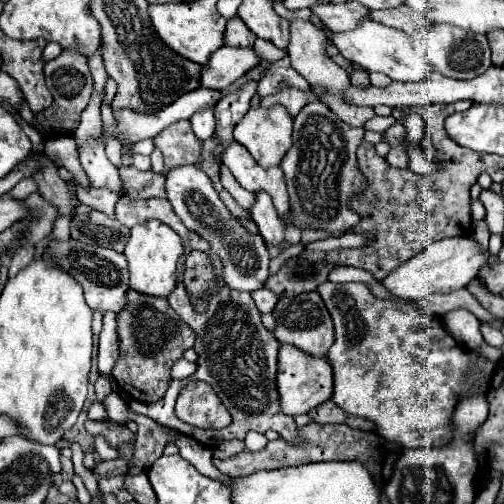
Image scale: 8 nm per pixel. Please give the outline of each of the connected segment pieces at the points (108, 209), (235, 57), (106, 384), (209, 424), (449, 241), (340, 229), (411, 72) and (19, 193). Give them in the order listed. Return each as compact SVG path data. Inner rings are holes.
M78 186L76 196L82 204L88 204L92 210L104 212L108 218L114 218L114 204L118 200L118 196L114 192L108 192L104 188L96 190L96 188L80 188Z
M222 46L216 50L210 60L202 66L200 86L210 90L226 90L234 80L244 76L250 68L258 64L254 48L230 48Z
M100 376L96 380L96 398L102 400L104 396L108 396L112 392L112 380L108 376Z
M178 400L178 418L188 420L196 428L220 430L230 424L230 412L222 400Z
M468 236L444 238L440 242L434 242L432 246L428 246L426 250L422 250L414 258L410 258L408 262L394 268L382 280L382 284L390 292L392 298L418 302L418 300L426 298L432 292L452 292L456 288L468 286L476 278L476 272L478 272L478 268L484 260L488 260L488 256L484 256L478 250L478 246L472 238L468 238Z
M310 102L300 110L294 120L294 144L280 164L294 210L290 218L296 226L306 224L328 230L332 236L342 236L360 220L356 212L348 210L346 202L364 186L364 178L356 176L356 148L364 134L364 128L352 128L332 116L322 102Z
M360 20L360 24L354 30L332 32L330 42L340 50L340 54L346 60L360 64L368 72L382 72L398 82L420 82L424 78L428 78L428 74L432 72L432 64L414 52L412 42L406 32L388 28L380 22Z
M24 178L24 180L20 180L10 192L8 192L8 196L12 198L12 200L22 200L22 198L26 198L26 196L30 196L32 192L36 192L38 188L36 188L36 184L34 184L34 180L30 180L30 178Z

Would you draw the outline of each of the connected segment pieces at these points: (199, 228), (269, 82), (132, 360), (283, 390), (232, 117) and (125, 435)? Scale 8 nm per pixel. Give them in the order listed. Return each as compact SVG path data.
M198 166L170 170L166 174L166 192L174 212L184 222L184 226L204 238L210 244L210 252L222 260L222 282L230 290L254 292L264 286L270 264L266 242L260 234L252 234L240 224L240 220L220 200L218 192L212 186L212 180Z
M286 54L282 60L276 60L272 62L270 67L264 72L262 78L260 78L260 88L258 88L258 94L264 98L272 92L278 90L278 86L288 80L288 84L292 86L298 86L298 88L310 88L310 84L300 78L292 68L290 68L290 56Z
M128 288L126 294L126 306L116 316L120 356L112 368L112 378L134 400L152 404L164 398L170 382L170 368L178 358L182 358L186 348L194 346L194 332L180 322L180 318L174 318L176 314L164 298L144 296L132 288Z
M282 344L280 352L278 352L276 386L278 386L282 414L290 414L290 416L306 414L312 408L320 406L322 402L330 400L330 396L332 396L332 368L328 368L326 358L312 358L308 354L302 354L298 348L292 348L290 344Z
M246 82L242 88L224 94L224 98L216 104L216 134L220 138L220 146L214 150L216 158L232 142L232 130L238 124L238 120L248 112L250 100L256 94L258 82Z
M86 420L86 430L94 436L94 434L102 434L108 438L108 442L116 448L120 442L126 442L126 440L132 440L132 432L118 424L118 422L112 422L112 420Z

